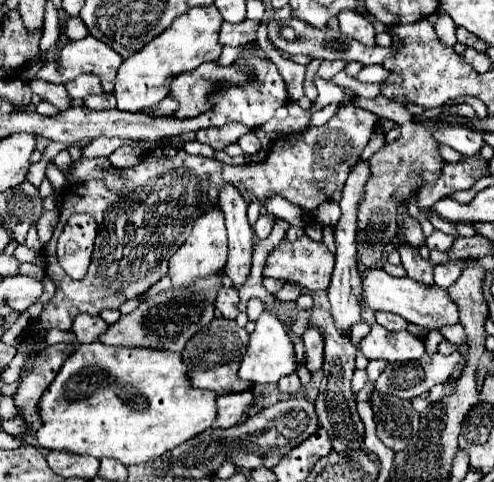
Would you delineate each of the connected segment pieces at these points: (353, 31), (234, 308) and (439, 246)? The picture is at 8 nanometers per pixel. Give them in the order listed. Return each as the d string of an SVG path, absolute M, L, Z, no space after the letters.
M342 10L338 14L338 20L340 20L340 30L348 38L354 38L366 46L376 46L376 30L362 14L356 14L354 10Z
M224 288L218 292L216 298L216 308L224 314L224 318L236 318L238 316L238 290L236 288Z
M434 230L428 238L426 238L426 246L430 248L430 250L440 250L440 252L448 252L450 248L452 248L452 244L454 244L454 236L450 236L450 234L444 234L444 232L440 232L440 230Z

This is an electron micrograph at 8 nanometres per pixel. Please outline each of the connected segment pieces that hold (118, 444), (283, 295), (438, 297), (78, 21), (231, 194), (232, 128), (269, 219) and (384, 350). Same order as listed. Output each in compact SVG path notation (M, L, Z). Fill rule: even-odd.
M92 342L92 344L80 344L78 350L74 350L72 356L68 356L68 360L62 364L60 374L56 376L56 380L50 384L50 388L44 392L42 400L40 400L40 418L42 418L42 428L36 432L38 442L44 448L50 450L68 450L74 454L86 454L86 456L94 456L94 458L116 458L120 460L124 466L130 464L142 464L148 460L154 460L166 452L170 452L172 448L176 448L178 444L194 438L196 434L208 430L214 422L216 422L216 398L218 394L212 394L212 390L196 390L192 386L192 382L188 382L188 366L184 366L184 360L180 358L180 354L172 354L170 350L152 350L152 348L128 348L128 346L104 346L102 342Z
M284 284L284 286L282 286L274 296L276 296L278 300L282 300L282 302L290 302L290 300L296 300L300 294L302 294L302 290L300 290L298 286Z
M366 268L360 274L362 280L362 298L360 304L370 310L388 310L404 316L408 322L420 324L426 330L438 330L440 326L458 322L458 308L450 300L448 292L438 286L420 286L412 278L394 278L378 268Z
M76 16L76 18L68 18L66 24L64 24L64 34L70 38L70 40L80 40L80 38L86 38L88 36L88 28L84 26L82 18Z
M226 184L220 190L218 200L226 216L226 228L228 228L226 272L234 280L236 288L240 288L240 284L250 274L250 264L252 264L252 230L246 218L248 204L244 202L240 190L232 184Z
M224 124L220 128L210 126L210 128L204 128L204 130L198 130L196 140L212 146L214 150L222 150L224 146L236 142L246 132L250 132L250 130L246 126L240 126L240 124Z
M260 214L260 218L258 218L256 224L254 224L254 230L256 230L256 234L258 234L260 240L264 240L264 238L270 236L272 226L274 226L274 220L276 220L276 218L274 218L272 214Z
M374 324L370 334L362 338L360 350L368 360L382 358L388 362L418 360L426 352L424 342L408 334L408 330L390 332L390 330L384 330L384 326L380 324Z

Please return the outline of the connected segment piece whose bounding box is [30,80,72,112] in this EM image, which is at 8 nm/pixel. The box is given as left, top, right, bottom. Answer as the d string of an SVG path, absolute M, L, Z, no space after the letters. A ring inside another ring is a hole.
M32 80L30 82L30 88L32 92L36 92L42 100L54 104L60 112L68 110L72 106L72 100L68 98L68 92L64 86L58 86L58 84L50 84L50 82L44 82L44 80Z

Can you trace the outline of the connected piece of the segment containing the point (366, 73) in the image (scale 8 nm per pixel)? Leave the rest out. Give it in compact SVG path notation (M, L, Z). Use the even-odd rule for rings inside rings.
M372 64L372 66L364 66L356 78L360 82L384 82L390 76L392 76L392 70L386 70L382 64Z

